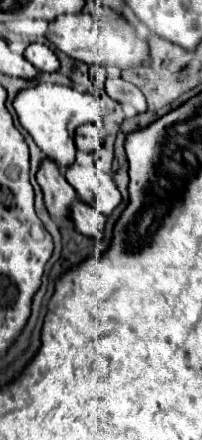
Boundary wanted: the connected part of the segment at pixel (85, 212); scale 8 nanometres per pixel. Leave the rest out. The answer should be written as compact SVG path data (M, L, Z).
M76 202L72 206L72 222L76 226L76 230L84 236L90 236L94 240L102 240L104 238L104 226L106 226L106 218L92 210L92 206L84 204L84 202Z

